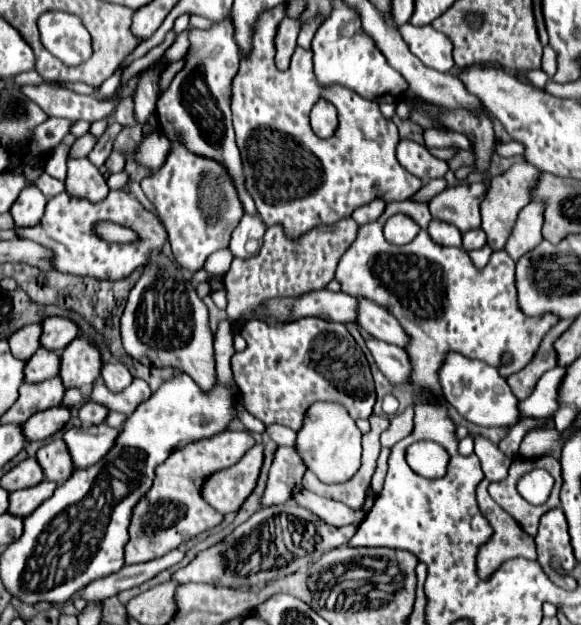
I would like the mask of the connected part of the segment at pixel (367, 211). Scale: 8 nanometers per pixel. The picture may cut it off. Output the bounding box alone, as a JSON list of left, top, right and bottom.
[352,199,386,225]

